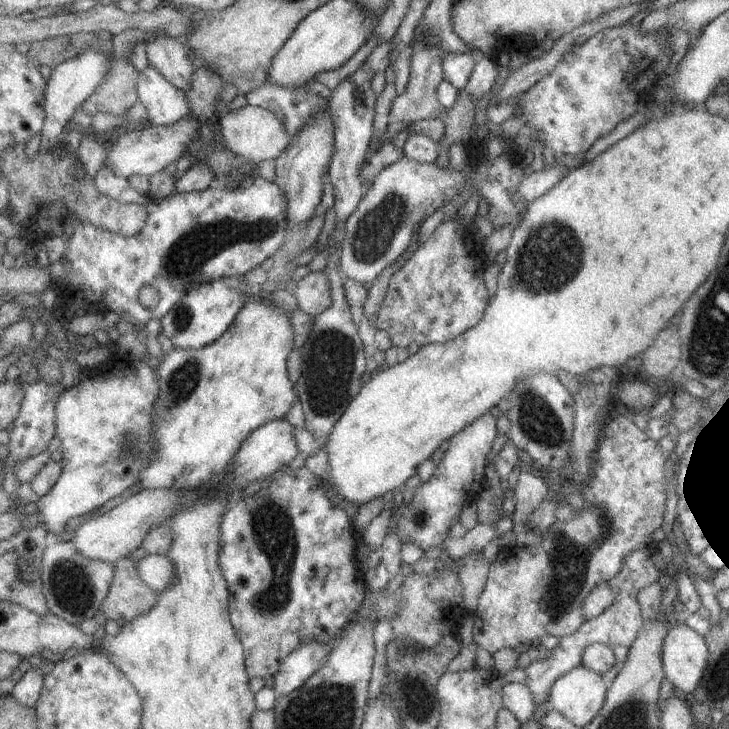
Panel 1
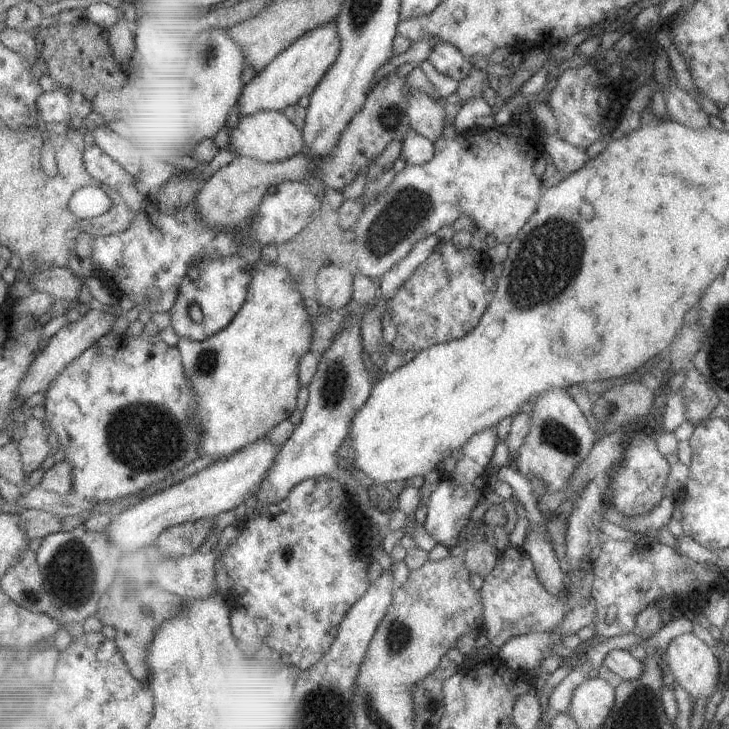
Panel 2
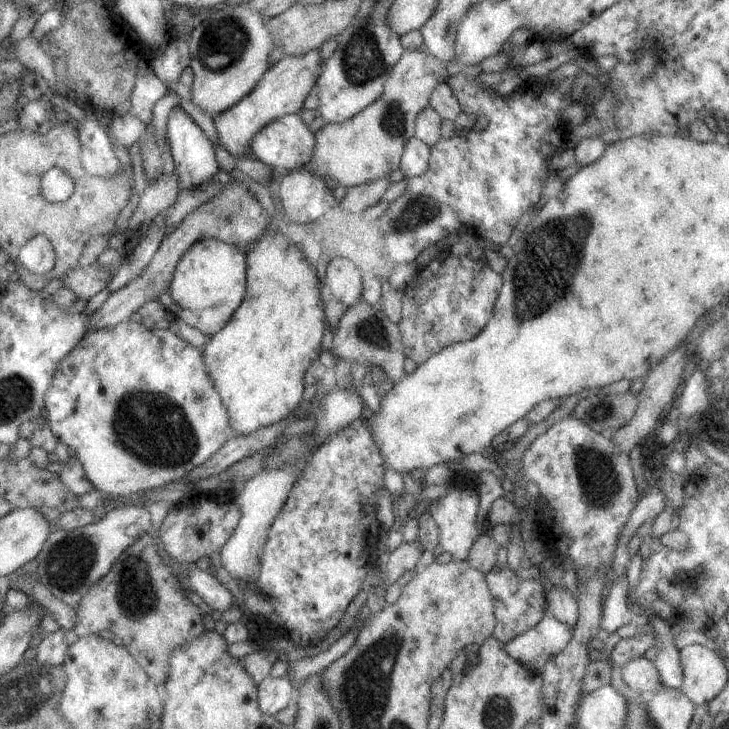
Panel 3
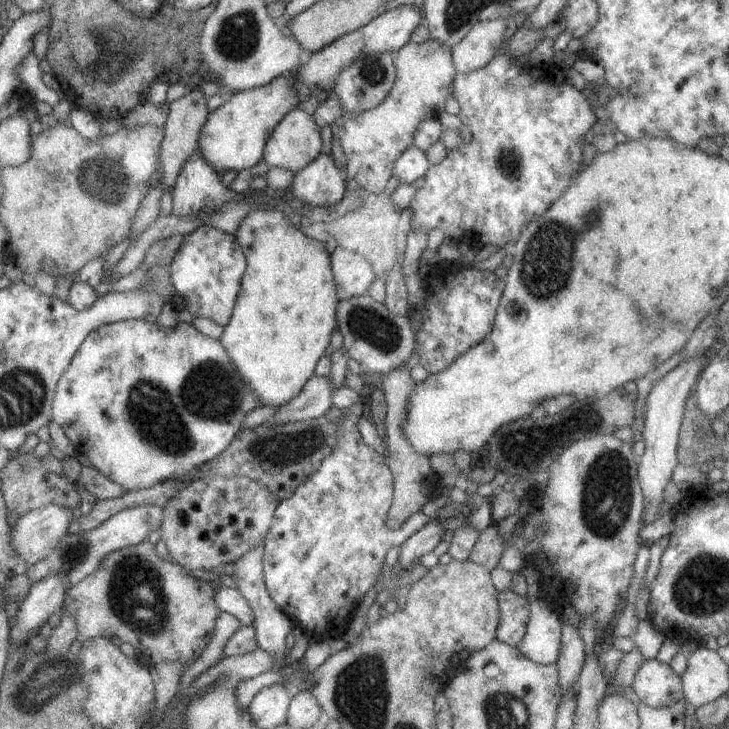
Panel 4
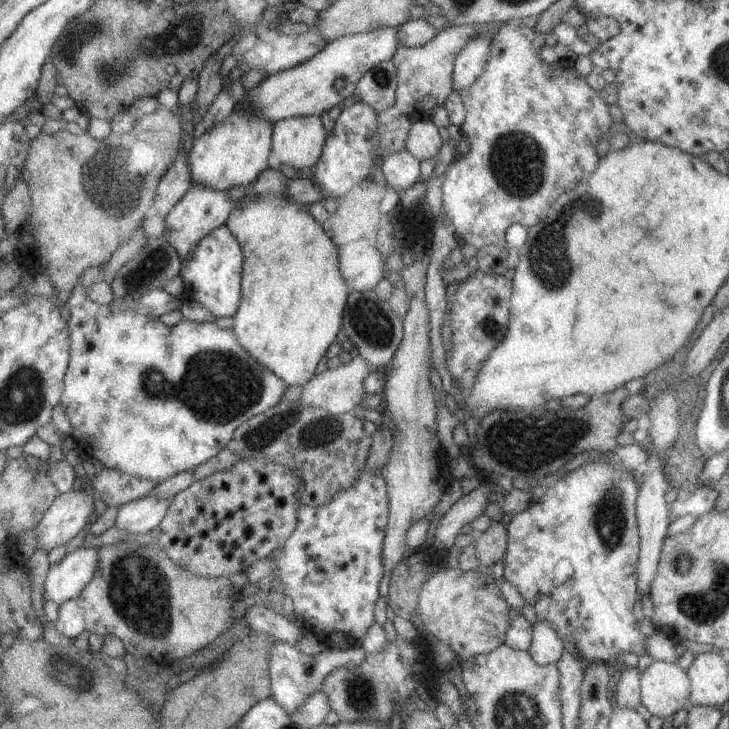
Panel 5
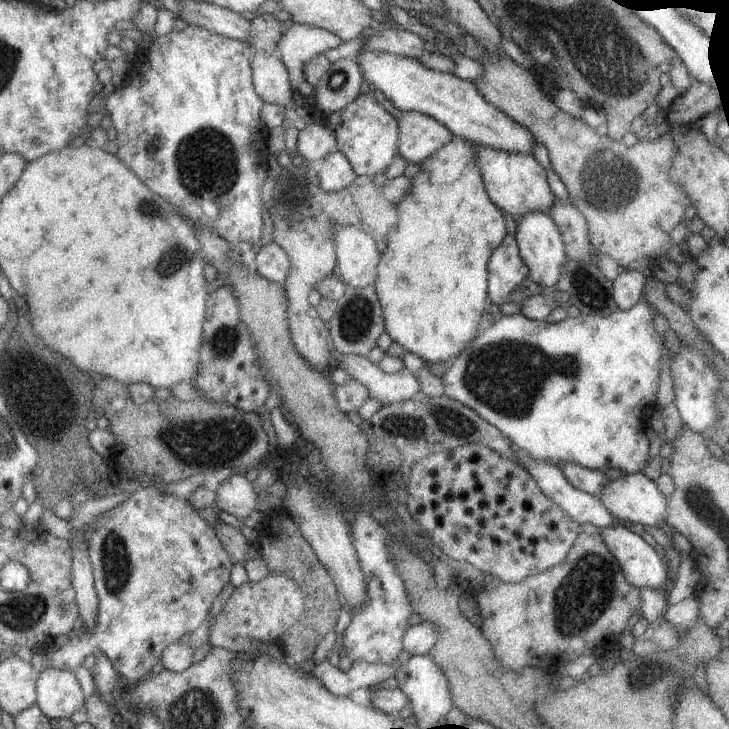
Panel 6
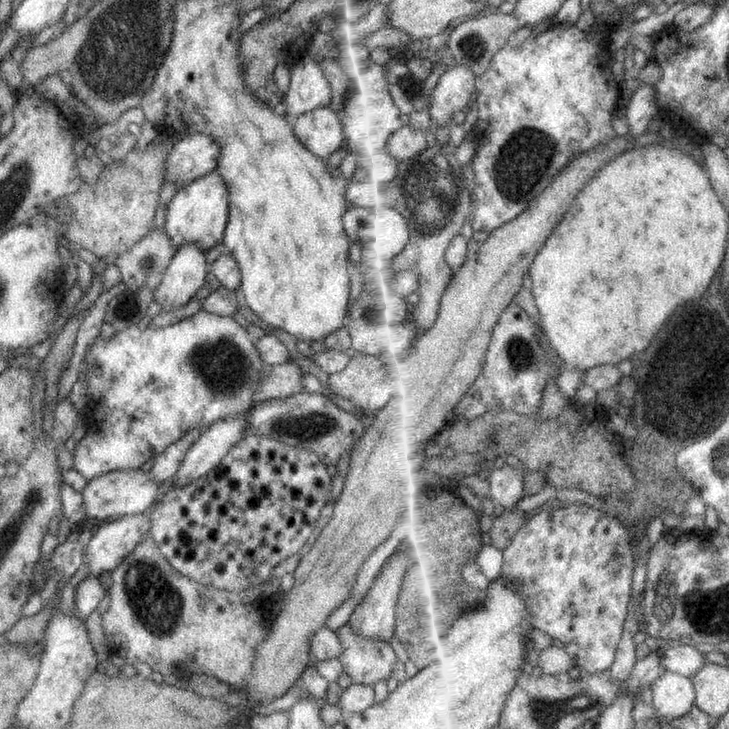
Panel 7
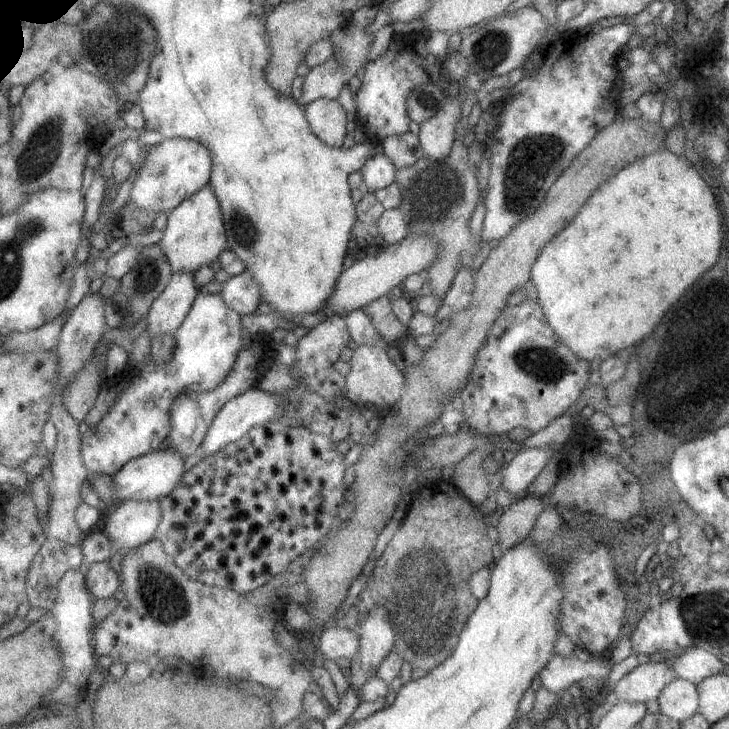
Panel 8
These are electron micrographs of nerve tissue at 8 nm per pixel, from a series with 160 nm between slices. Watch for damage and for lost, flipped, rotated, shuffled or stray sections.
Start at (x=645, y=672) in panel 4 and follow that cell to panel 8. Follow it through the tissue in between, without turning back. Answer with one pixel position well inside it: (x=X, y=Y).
(x=678, y=700)

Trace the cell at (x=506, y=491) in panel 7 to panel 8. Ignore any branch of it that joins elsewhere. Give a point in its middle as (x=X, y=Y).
(x=528, y=463)

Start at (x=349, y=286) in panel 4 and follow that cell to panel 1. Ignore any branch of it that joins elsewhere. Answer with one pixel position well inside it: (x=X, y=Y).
(x=312, y=292)

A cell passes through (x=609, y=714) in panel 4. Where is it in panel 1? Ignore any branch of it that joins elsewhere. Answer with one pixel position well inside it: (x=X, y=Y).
(x=579, y=694)

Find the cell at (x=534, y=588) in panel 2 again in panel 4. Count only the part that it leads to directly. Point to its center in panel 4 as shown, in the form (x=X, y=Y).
(x=514, y=611)

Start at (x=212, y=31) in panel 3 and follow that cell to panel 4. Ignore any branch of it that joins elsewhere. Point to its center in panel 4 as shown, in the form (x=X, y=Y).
(x=244, y=50)

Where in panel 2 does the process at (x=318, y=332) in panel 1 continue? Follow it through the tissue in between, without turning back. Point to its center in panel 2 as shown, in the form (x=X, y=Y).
(x=340, y=387)

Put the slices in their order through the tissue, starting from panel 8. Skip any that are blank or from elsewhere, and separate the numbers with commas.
8, 7, 6, 5, 4, 3, 2, 1

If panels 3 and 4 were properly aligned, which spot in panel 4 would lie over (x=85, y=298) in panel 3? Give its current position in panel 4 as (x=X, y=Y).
(x=85, y=298)

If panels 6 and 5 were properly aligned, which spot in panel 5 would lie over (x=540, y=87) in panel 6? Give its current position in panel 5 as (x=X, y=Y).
(x=188, y=87)

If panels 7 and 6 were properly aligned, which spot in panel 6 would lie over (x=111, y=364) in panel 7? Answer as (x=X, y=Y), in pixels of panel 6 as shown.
(x=618, y=360)

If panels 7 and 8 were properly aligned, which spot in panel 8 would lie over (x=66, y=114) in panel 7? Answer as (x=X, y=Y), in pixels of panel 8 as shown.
(x=65, y=110)

